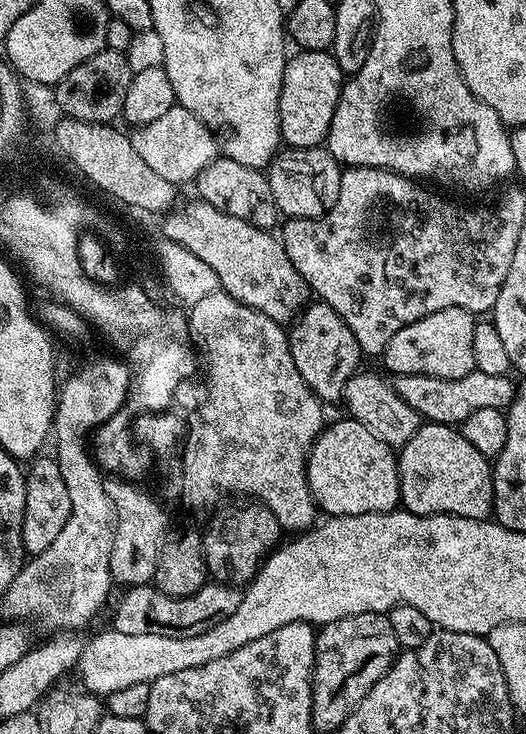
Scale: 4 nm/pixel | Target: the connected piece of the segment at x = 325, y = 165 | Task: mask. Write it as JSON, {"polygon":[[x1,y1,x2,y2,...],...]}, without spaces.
{"polygon":[[327,147,281,151,266,169,277,213,293,220,317,220,324,216,332,209,334,202,338,202,341,171,341,165,328,153]]}

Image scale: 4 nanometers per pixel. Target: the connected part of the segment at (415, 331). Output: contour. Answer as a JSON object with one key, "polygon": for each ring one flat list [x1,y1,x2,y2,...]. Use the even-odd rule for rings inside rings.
{"polygon":[[461,308,438,310,402,326,385,346,382,361,396,376,433,376,434,378,466,378,476,371,474,366,474,326,477,317]]}

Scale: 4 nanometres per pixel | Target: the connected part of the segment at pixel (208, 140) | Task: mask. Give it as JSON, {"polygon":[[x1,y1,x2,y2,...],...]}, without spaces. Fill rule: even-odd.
{"polygon":[[174,107,166,110,162,118,150,122,146,127,131,133,134,150,138,150,142,162,154,170,154,174,162,174,172,184,183,186,184,183,195,181,196,175,211,160,217,159,218,140,215,140,213,129,198,119,190,110]]}

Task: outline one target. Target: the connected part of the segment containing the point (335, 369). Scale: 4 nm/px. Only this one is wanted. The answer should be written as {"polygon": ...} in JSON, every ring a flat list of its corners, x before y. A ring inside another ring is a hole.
{"polygon":[[309,303,287,329,290,355,302,376,302,381,321,402,339,401,346,390,346,382,361,371,362,353,358,338,350,334,350,326,328,304]]}

